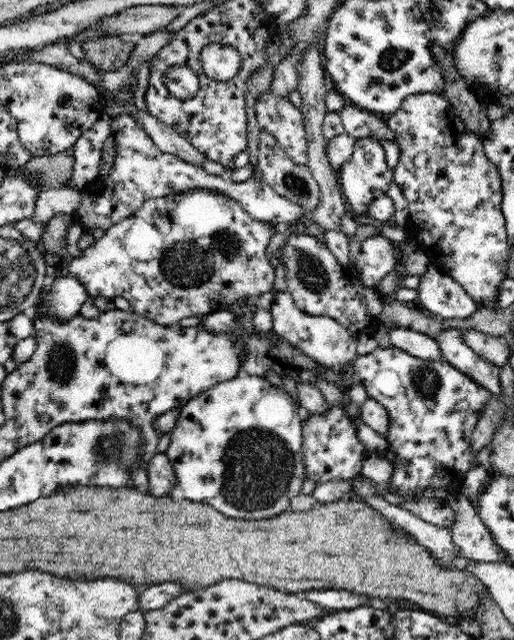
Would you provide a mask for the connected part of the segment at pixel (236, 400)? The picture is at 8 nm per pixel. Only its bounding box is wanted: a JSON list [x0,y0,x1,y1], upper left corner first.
[167,372,307,520]

